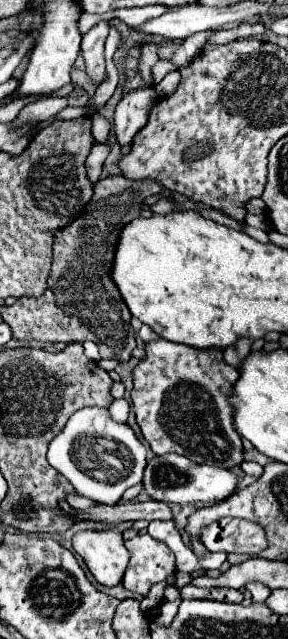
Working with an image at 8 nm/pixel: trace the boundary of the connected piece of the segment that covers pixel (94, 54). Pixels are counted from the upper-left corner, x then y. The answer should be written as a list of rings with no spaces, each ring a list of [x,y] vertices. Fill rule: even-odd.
[[[98,22],[82,36],[82,54],[86,60],[86,72],[94,84],[106,78],[104,70],[104,42],[108,36],[108,22]]]

